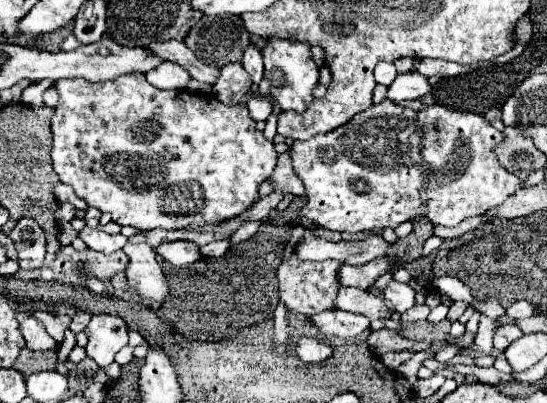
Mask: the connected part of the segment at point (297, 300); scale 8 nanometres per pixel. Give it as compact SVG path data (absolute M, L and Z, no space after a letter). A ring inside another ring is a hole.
M302 237L298 241L292 243L292 253L286 261L280 263L278 267L278 293L280 293L280 301L286 305L286 309L292 315L304 315L304 317L314 317L316 313L322 313L326 309L334 309L334 299L338 295L340 283L338 283L338 271L340 265L338 261L322 261L322 263L314 263L314 261L302 261L296 257L296 243L302 243Z

